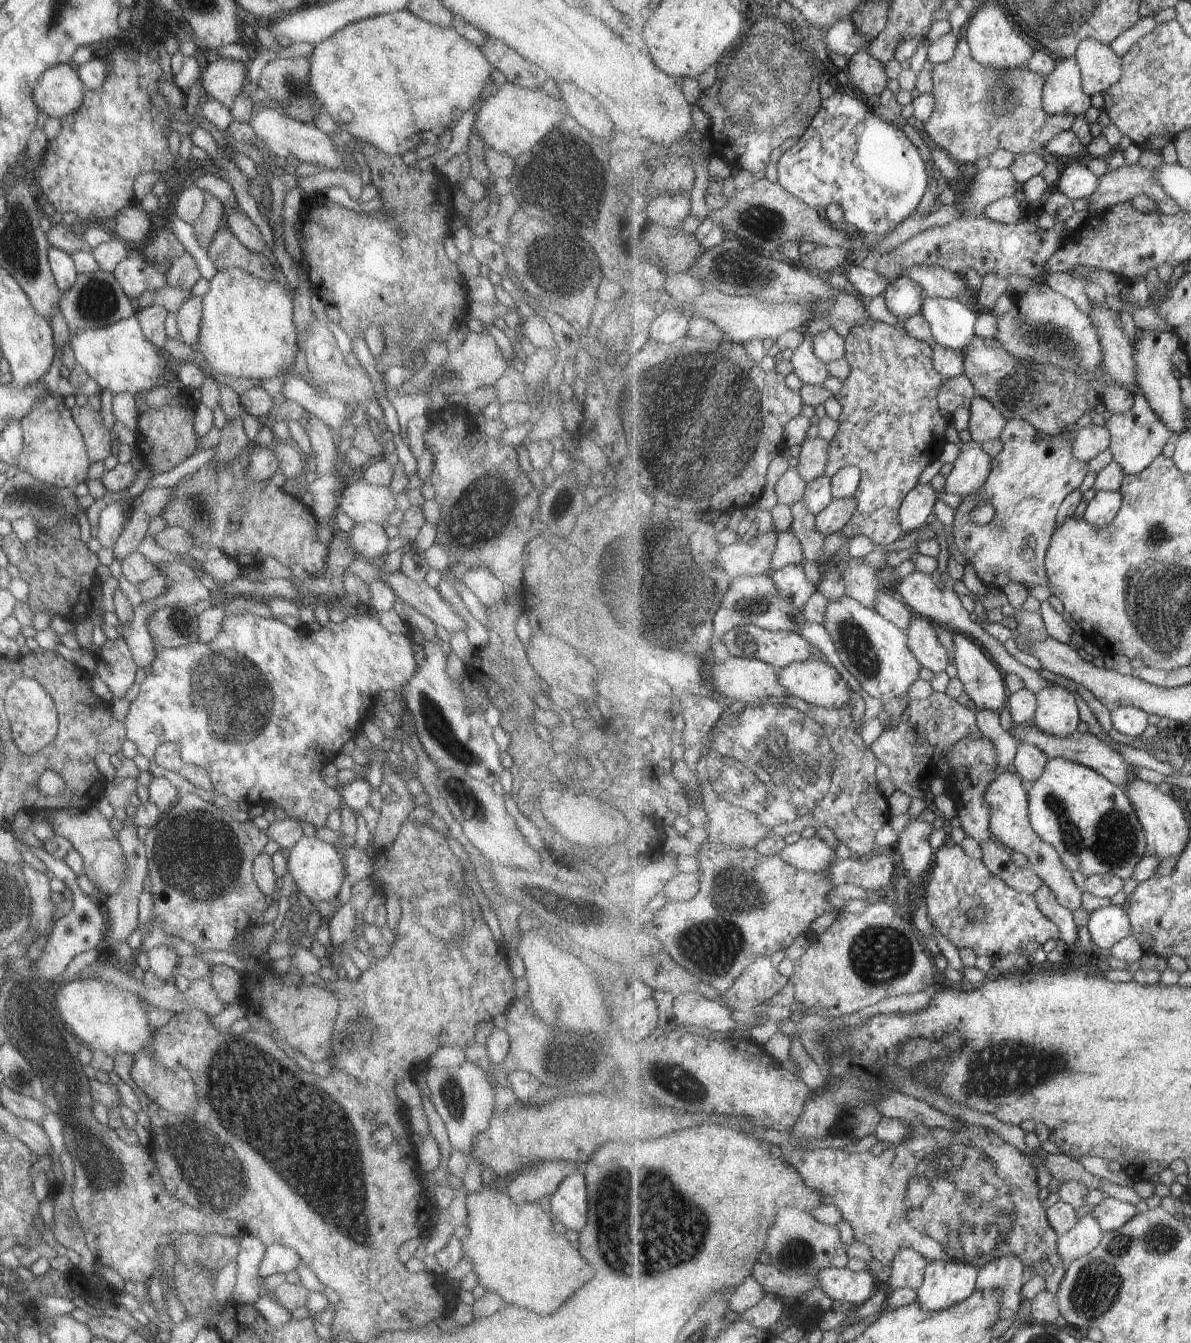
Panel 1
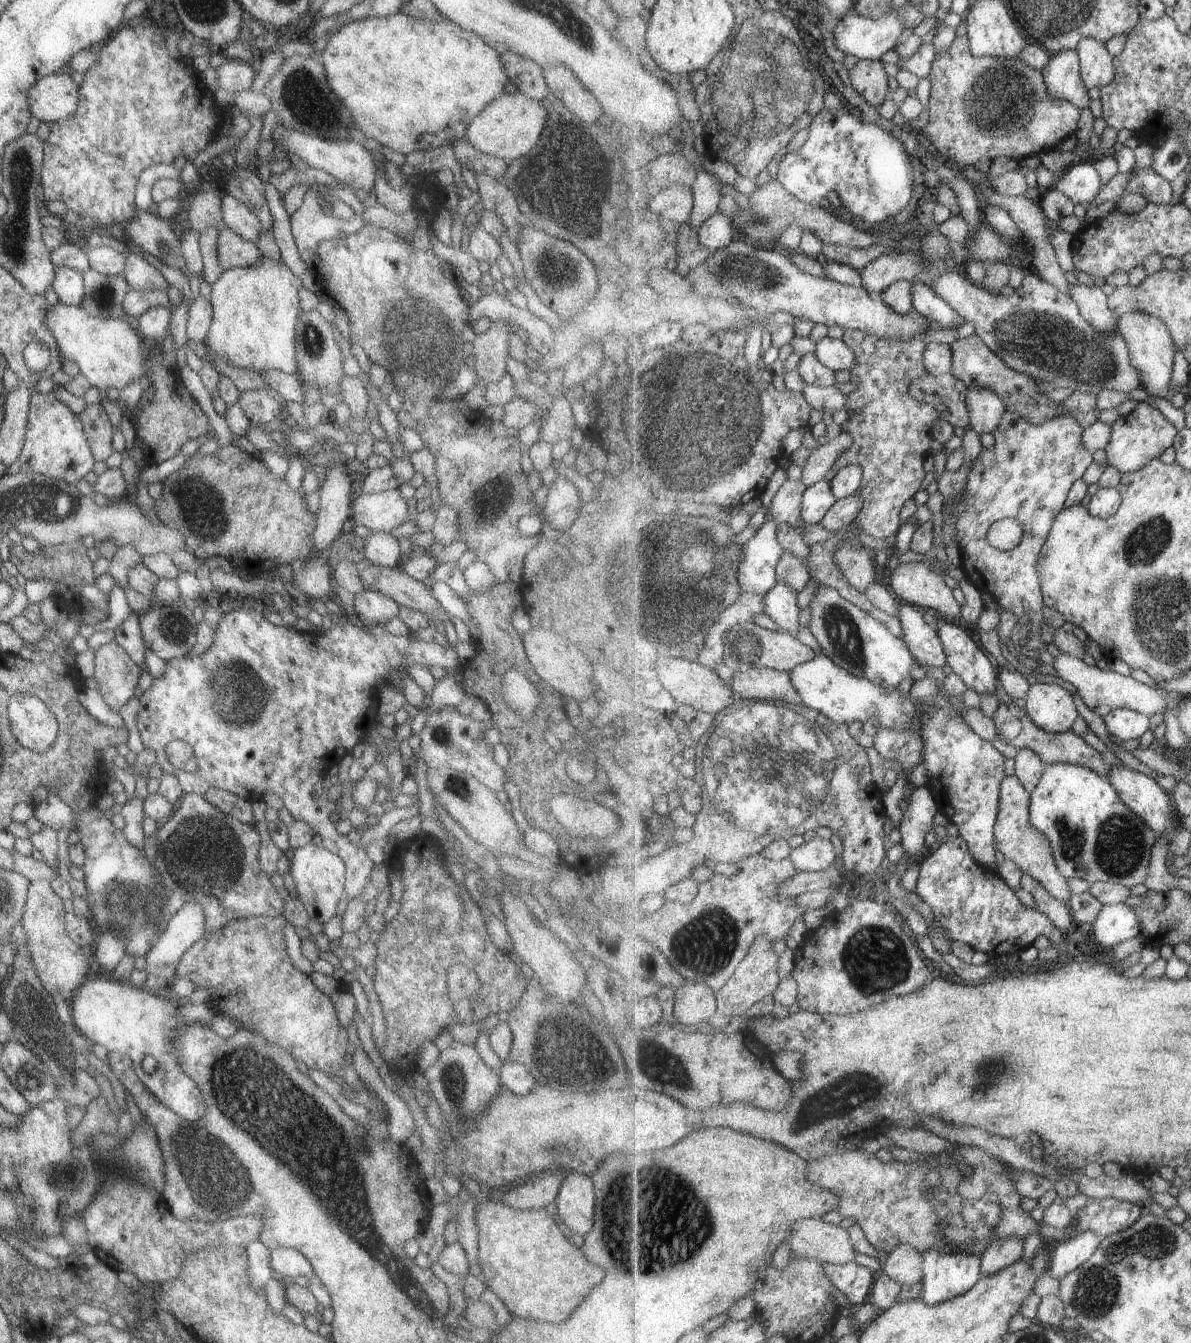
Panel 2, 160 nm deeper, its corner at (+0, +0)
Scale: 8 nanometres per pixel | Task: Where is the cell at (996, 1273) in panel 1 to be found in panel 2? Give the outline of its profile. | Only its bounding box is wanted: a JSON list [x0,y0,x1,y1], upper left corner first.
[982,1237,1023,1275]

